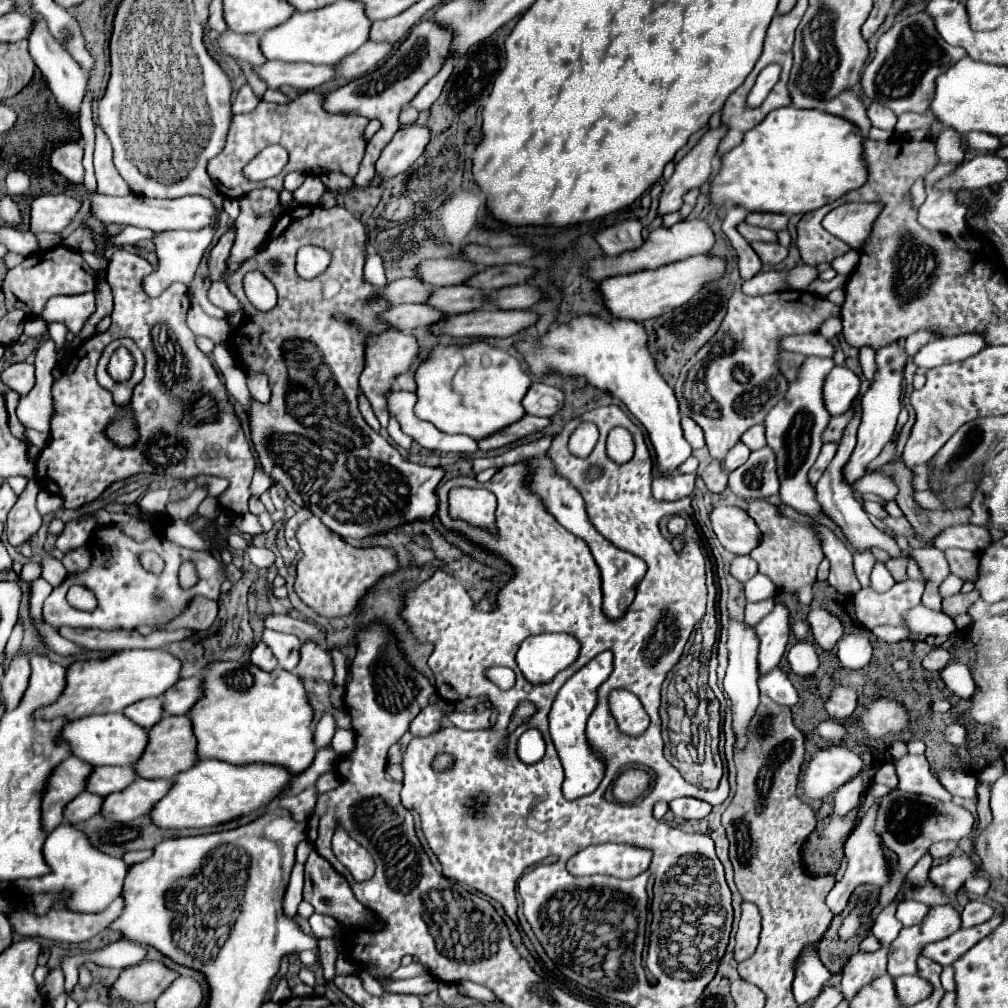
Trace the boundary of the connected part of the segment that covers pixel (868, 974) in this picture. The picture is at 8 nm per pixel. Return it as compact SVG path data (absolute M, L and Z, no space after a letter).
M883 945L883 949L879 949L877 953L859 951L853 957L849 957L847 965L843 967L843 979L841 979L841 993L847 1003L873 979L885 975L887 951L889 945Z

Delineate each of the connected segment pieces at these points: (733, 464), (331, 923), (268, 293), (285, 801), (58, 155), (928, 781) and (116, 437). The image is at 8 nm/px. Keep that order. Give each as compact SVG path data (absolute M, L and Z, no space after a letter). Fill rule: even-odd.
M737 443L733 449L729 449L729 453L727 453L725 461L723 461L723 467L725 467L727 471L737 469L739 465L743 465L743 463L747 461L749 453L751 453L751 451L749 451L749 449L747 449L743 443Z
M313 913L309 917L309 923L311 923L311 929L315 933L317 939L323 939L323 937L333 937L335 929L337 929L337 921L333 917L327 917L327 915L321 915L321 913Z
M259 271L247 273L243 283L245 283L245 295L253 307L257 307L259 311L269 311L275 307L277 291Z
M309 787L305 791L301 791L299 795L287 795L281 799L279 807L287 809L289 813L293 813L293 819L297 821L307 821L315 809L315 803L317 803L317 789L315 787Z
M75 141L61 143L61 145L53 147L49 153L49 165L73 183L83 181L85 169L83 169L81 159L83 159L83 147Z
M905 755L897 761L897 777L899 789L915 795L929 795L939 801L951 801L951 795L943 789L943 785L935 779L929 769L929 761L925 755Z
M125 413L117 421L113 421L107 427L107 433L117 445L125 445L125 447L133 445L133 441L137 441L137 431L135 431L135 425L133 425L131 413Z

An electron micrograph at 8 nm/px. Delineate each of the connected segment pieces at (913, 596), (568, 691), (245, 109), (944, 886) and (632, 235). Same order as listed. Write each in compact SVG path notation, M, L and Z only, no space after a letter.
M919 581L895 583L887 593L875 593L873 589L861 589L855 593L857 619L873 629L877 625L891 625L891 619L901 617L903 611L917 607L921 603L923 585Z
M606 650L599 653L593 661L589 661L583 669L579 669L557 693L553 709L549 713L549 731L551 739L557 747L559 759L565 769L565 781L563 781L563 795L573 801L579 797L585 797L597 789L597 785L603 779L603 763L595 757L591 747L585 741L585 723L597 704L597 687L609 677L609 671L613 667L613 653Z
M243 85L239 95L233 101L233 113L249 113L255 109L255 105L261 103L261 97L253 93L253 89L249 85Z
M961 853L961 855L951 857L949 861L937 865L937 867L931 867L929 881L935 887L939 887L945 895L951 895L965 883L965 879L969 879L973 875L975 875L973 861L969 859L967 853Z
M627 219L613 227L599 231L595 235L595 241L599 243L599 247L603 249L605 255L619 255L623 251L637 249L637 245L641 245L641 241L643 241L641 229L643 229L643 225L637 219Z

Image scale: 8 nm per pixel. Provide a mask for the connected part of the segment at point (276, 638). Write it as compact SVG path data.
M265 629L261 641L273 651L273 655L277 657L281 669L295 671L297 661L299 661L299 647L301 647L301 641L297 637Z

